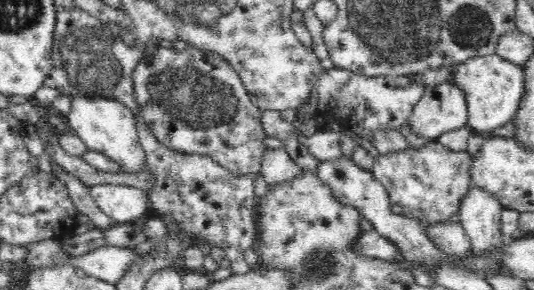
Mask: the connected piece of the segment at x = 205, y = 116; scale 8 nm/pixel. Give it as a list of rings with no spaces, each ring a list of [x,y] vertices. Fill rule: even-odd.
[[[150,46],[134,68],[133,81],[139,110],[159,142],[176,151],[211,157],[235,177],[260,173],[260,160],[266,148],[263,141],[266,132],[262,127],[264,114],[249,99],[239,74],[217,54],[193,47],[179,51],[173,47]]]

